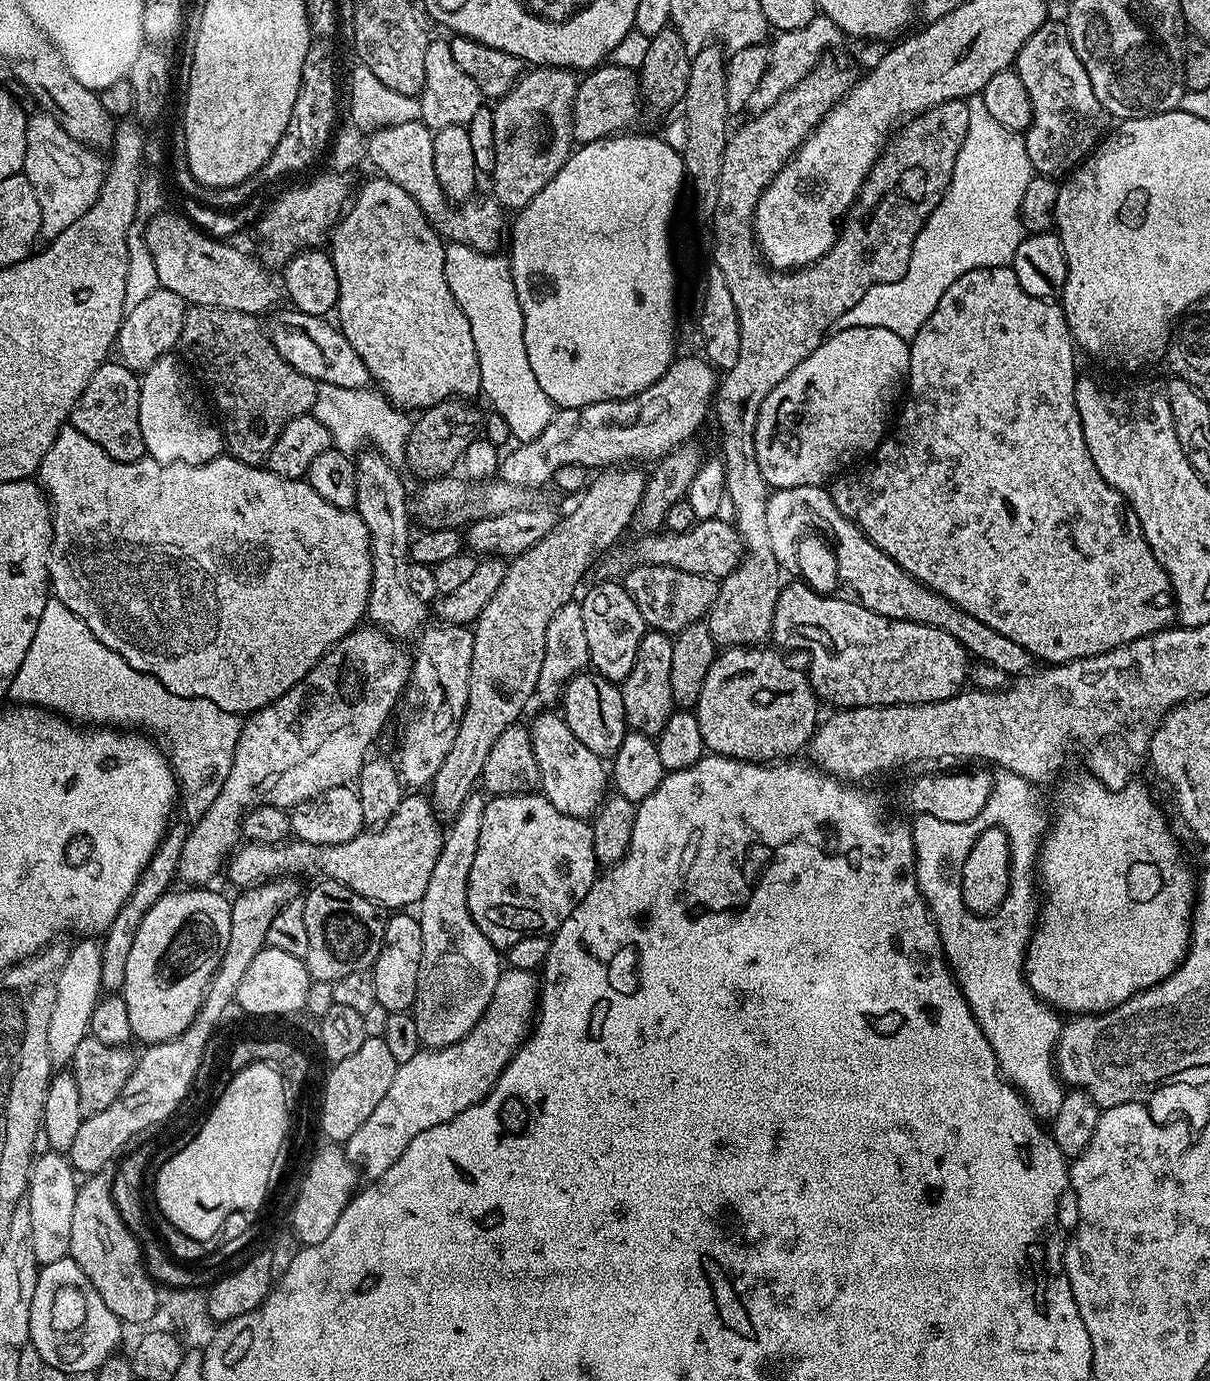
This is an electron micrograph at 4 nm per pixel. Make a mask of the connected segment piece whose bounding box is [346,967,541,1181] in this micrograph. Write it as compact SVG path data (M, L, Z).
M513 967L501 971L490 1006L466 1038L445 1048L422 1050L410 1062L397 1067L394 1082L390 1082L390 1090L386 1090L382 1102L374 1106L374 1114L346 1141L347 1151L369 1181L386 1174L422 1130L450 1122L495 1086L502 1070L534 1027L540 986L535 971Z

